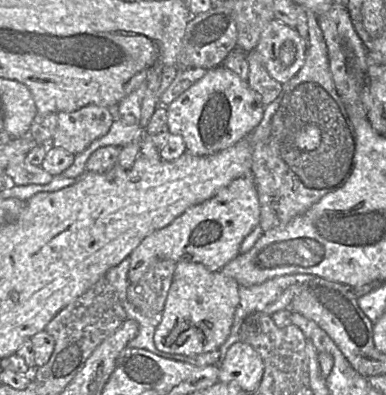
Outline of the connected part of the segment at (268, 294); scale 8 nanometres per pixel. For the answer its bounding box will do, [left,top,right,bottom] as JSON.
[216,274,315,367]

